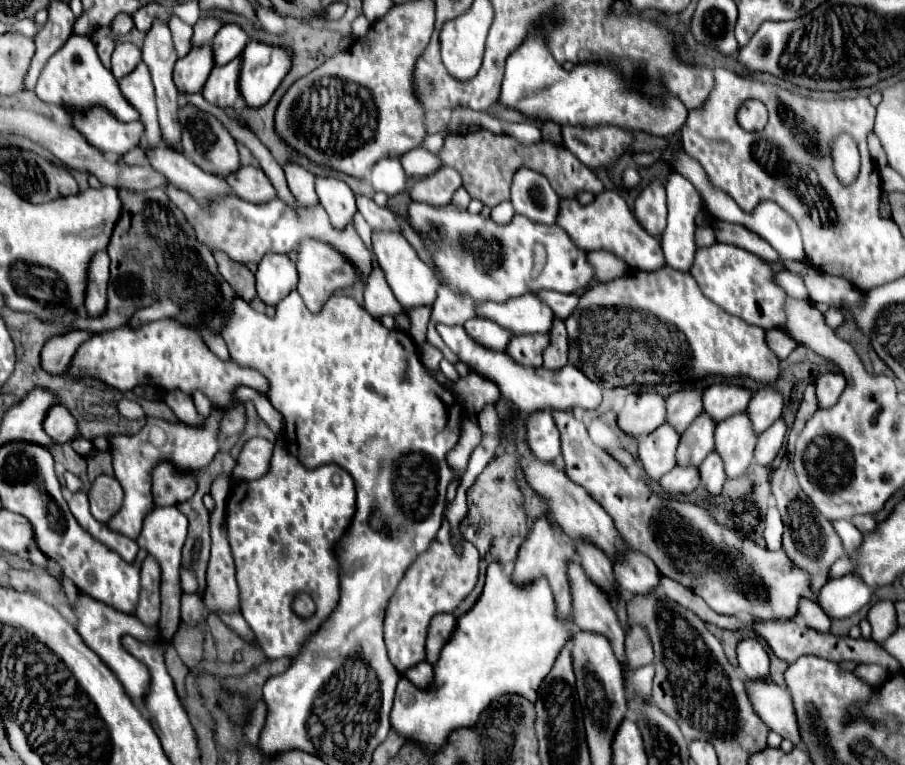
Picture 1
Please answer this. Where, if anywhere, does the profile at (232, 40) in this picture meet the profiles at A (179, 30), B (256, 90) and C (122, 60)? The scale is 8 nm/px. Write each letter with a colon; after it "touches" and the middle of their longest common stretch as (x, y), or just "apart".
A: apart
B: touches (244, 48)
C: apart

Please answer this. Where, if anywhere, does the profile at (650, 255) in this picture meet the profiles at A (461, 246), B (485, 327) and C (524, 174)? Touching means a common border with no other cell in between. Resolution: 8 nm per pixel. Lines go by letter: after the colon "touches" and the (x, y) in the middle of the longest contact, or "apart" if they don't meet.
A: touches (570, 238)
B: apart
C: touches (557, 211)

